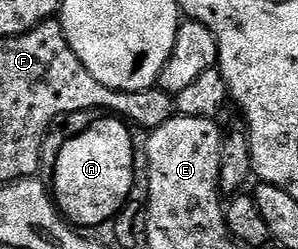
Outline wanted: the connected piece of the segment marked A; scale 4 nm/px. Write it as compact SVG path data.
M121 118L97 120L90 128L73 136L61 148L57 156L57 165L53 168L51 192L55 203L64 219L78 229L94 228L113 219L126 204L130 203L133 192L133 136L129 133L130 125Z

